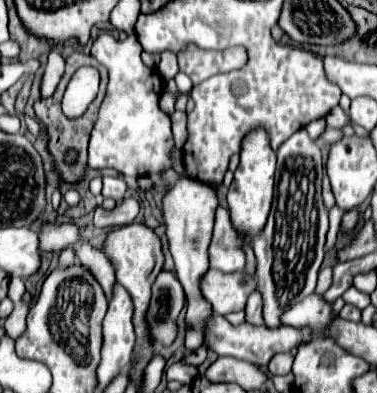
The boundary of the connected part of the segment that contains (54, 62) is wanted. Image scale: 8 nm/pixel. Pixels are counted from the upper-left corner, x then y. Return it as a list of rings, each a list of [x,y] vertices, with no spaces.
[[[56,51],[50,53],[50,67],[46,63],[44,75],[42,75],[42,85],[40,85],[40,97],[52,97],[62,75],[64,75],[64,57]]]

